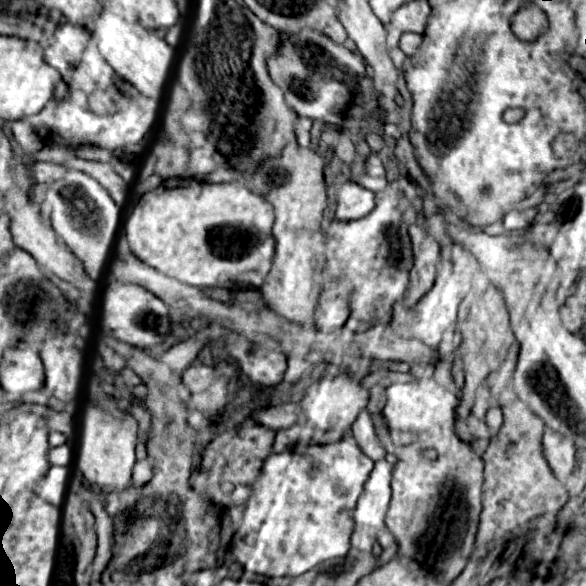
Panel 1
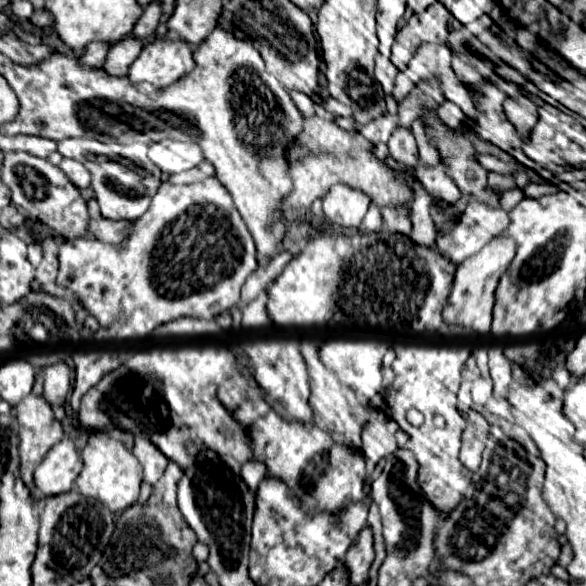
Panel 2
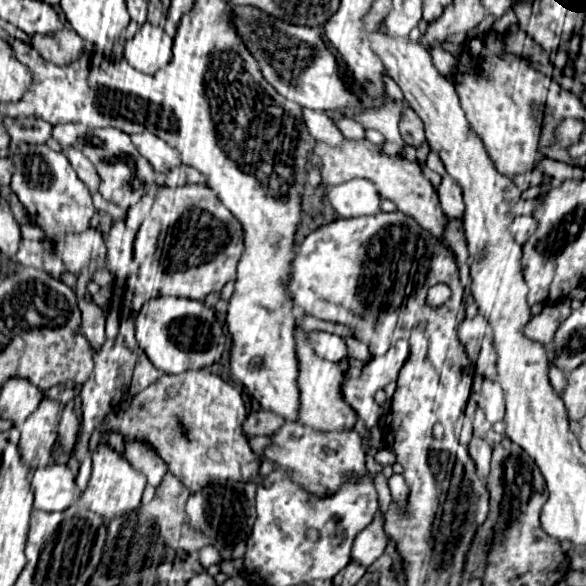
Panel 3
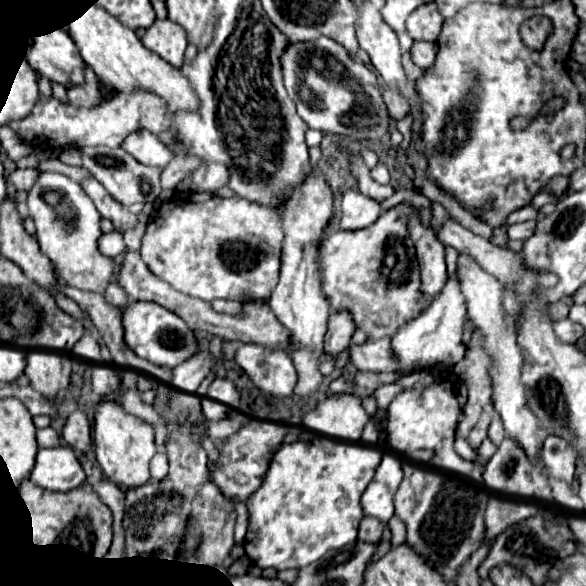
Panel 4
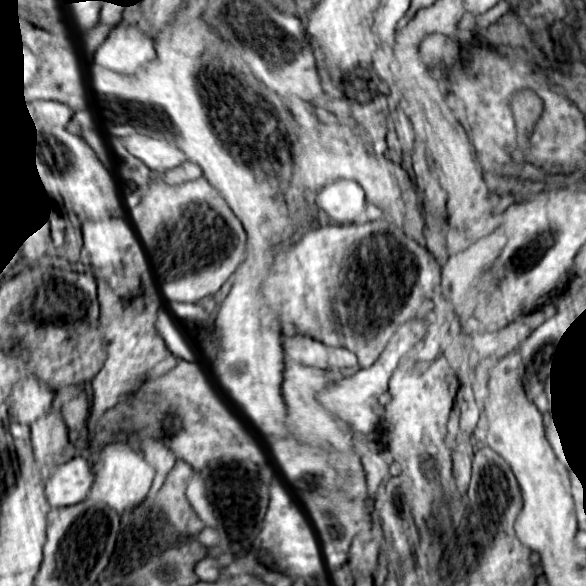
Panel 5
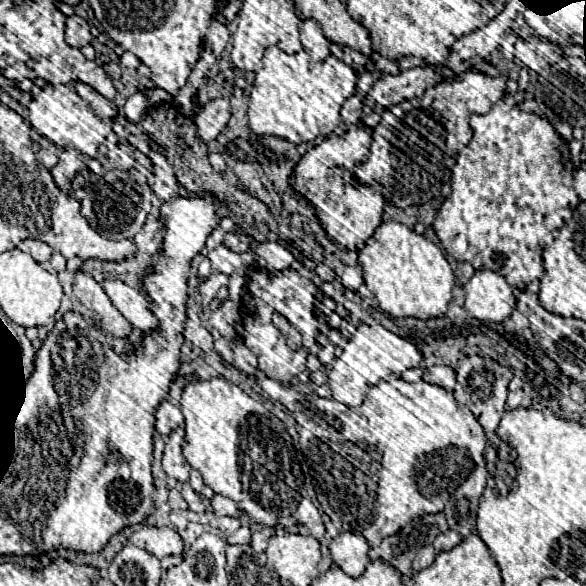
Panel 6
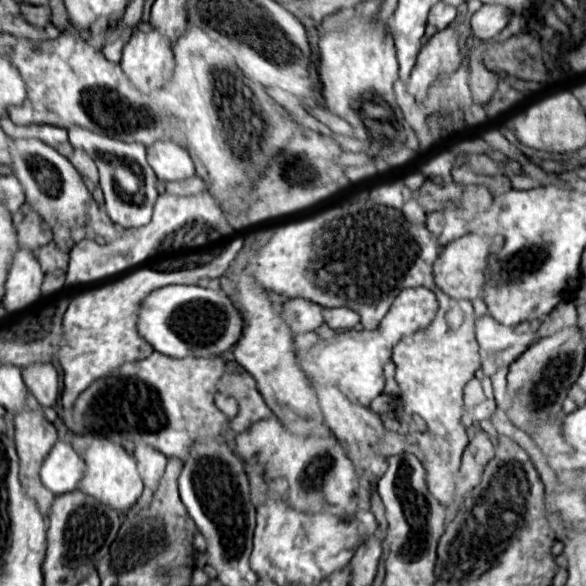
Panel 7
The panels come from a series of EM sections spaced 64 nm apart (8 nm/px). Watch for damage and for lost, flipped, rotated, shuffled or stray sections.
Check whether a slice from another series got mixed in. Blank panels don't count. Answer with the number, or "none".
6

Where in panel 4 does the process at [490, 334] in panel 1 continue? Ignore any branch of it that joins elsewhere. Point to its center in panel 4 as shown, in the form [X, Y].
[474, 371]

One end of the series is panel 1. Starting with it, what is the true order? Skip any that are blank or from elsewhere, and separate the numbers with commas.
1, 4, 3, 5, 2, 7

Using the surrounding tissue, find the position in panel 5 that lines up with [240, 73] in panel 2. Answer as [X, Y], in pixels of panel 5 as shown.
[212, 74]

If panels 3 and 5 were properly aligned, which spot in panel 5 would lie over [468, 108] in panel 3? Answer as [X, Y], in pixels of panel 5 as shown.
[456, 104]

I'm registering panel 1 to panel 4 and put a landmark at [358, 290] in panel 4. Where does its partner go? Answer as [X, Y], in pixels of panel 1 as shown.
[351, 279]

